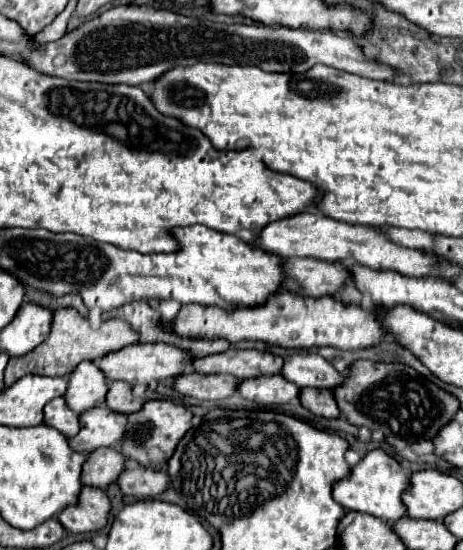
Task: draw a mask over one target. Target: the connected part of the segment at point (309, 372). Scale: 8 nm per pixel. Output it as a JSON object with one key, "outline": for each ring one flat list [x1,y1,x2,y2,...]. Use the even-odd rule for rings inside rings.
{"outline":[[318,353,290,355,282,367,282,377,298,387,336,389,344,383,344,377]]}

